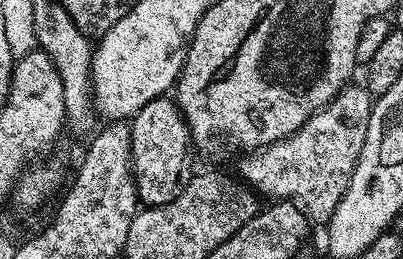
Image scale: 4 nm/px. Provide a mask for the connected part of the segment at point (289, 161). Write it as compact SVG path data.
M354 86L343 87L341 93L320 108L296 134L273 143L271 147L243 154L237 174L259 196L274 195L270 197L297 203L315 224L329 224L332 213L348 189L368 133L372 96L365 86Z

